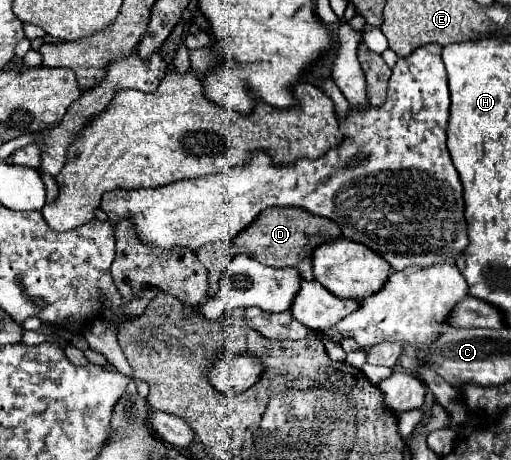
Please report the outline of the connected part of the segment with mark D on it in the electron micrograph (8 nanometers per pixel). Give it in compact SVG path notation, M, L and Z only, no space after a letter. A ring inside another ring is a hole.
M269 208L263 210L259 214L259 218L247 226L237 238L235 242L227 248L227 244L223 242L213 242L207 244L203 248L199 248L195 252L197 260L209 270L209 290L207 290L207 298L215 296L217 292L217 282L215 282L215 268L219 264L225 264L225 254L229 254L233 258L233 254L237 254L239 250L243 250L245 254L257 258L259 262L273 266L273 268L297 268L299 276L303 280L313 280L313 266L311 266L311 258L313 258L313 250L319 248L321 244L335 240L341 236L341 228L327 218L315 216L307 210L301 208Z

